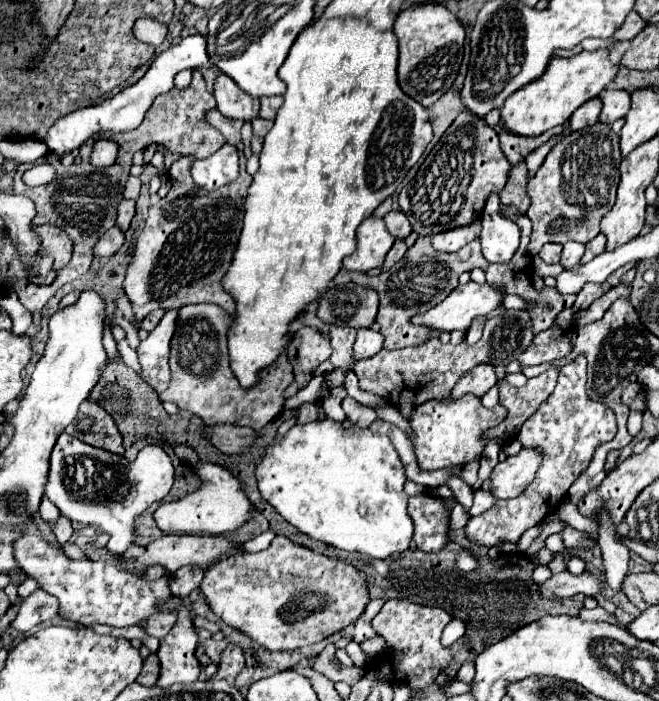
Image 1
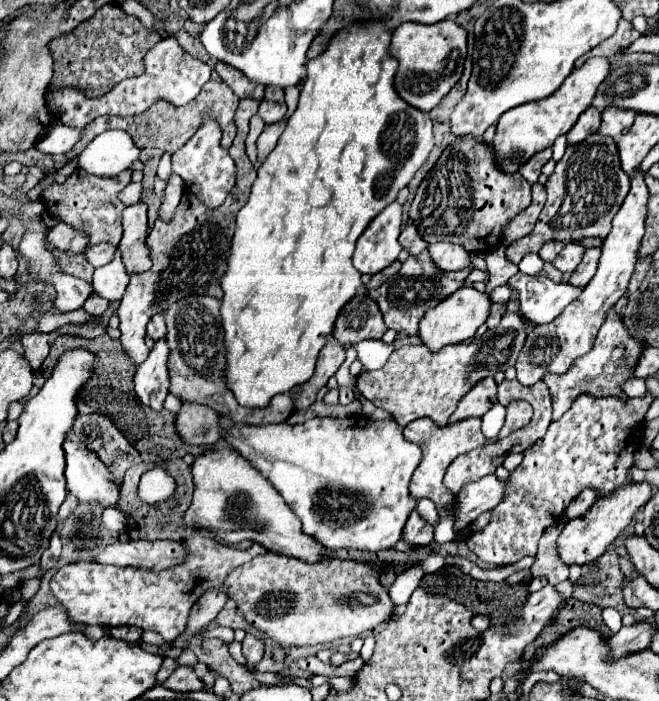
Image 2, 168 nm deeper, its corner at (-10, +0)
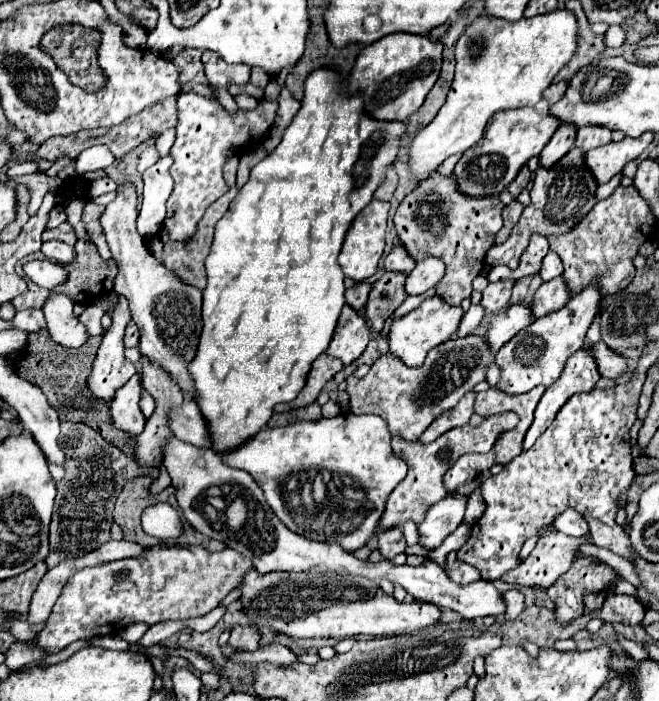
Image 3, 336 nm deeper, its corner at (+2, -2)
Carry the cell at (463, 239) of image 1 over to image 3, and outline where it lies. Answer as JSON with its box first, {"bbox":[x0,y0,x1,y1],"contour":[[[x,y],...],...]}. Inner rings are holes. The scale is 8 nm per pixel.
{"bbox":[406,256,446,294],"contour":[[[428,256],[424,260],[418,260],[416,268],[406,278],[406,292],[408,294],[422,294],[428,288],[436,286],[444,274],[446,274],[446,266],[440,258]]]}

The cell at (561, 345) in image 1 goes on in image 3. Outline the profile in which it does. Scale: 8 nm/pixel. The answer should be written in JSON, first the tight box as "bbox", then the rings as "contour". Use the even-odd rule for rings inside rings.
{"bbox":[496,284,602,394],"contour":[[[588,284],[584,286],[578,294],[574,294],[566,306],[560,310],[554,310],[546,314],[544,318],[538,318],[528,326],[526,330],[520,330],[516,336],[512,336],[498,352],[496,352],[496,364],[502,370],[500,382],[496,384],[500,390],[508,394],[524,394],[532,390],[538,384],[552,386],[558,376],[564,370],[566,360],[584,346],[586,332],[594,320],[594,316],[600,312],[600,296],[602,292],[598,290],[600,286]]]}

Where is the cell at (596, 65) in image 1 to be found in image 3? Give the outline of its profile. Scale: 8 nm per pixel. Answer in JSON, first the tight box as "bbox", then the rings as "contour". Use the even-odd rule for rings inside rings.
{"bbox":[454,80,568,196],"contour":[[[566,80],[556,82],[556,84],[548,86],[540,104],[536,104],[532,108],[524,108],[524,110],[496,112],[488,120],[488,126],[486,126],[480,142],[474,148],[466,150],[462,160],[454,168],[454,176],[458,178],[460,190],[464,190],[464,194],[472,194],[472,196],[490,196],[490,194],[500,194],[502,190],[506,190],[506,186],[516,178],[518,170],[532,156],[538,156],[542,152],[542,148],[548,144],[552,134],[560,126],[560,120],[550,114],[550,108],[554,102],[558,102],[564,96],[566,88],[568,88]]]}

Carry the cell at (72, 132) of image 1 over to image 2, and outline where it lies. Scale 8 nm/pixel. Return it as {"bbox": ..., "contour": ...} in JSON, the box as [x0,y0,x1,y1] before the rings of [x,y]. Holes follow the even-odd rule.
{"bbox":[36,124,84,154],"contour":[[[54,124],[40,136],[40,140],[36,142],[36,150],[40,150],[42,154],[64,154],[74,148],[82,132],[84,130],[68,128],[64,124]]]}

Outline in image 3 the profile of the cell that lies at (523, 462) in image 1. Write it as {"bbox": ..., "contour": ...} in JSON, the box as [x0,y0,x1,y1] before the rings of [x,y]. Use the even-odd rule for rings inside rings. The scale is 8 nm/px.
{"bbox":[418,492,466,548],"contour":[[[458,492],[446,494],[440,502],[436,502],[422,524],[418,524],[420,530],[420,544],[426,548],[438,548],[448,534],[452,534],[458,524],[464,520],[466,512],[466,496]]]}

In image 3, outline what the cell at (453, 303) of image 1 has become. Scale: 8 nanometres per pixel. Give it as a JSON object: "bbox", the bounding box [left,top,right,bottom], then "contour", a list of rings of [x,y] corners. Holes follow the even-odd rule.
{"bbox":[388,296,464,366],"contour":[[[440,296],[426,298],[416,310],[412,310],[410,314],[402,316],[400,320],[396,320],[392,324],[390,334],[388,334],[388,344],[390,344],[392,354],[402,358],[402,362],[408,364],[408,366],[420,366],[424,362],[426,354],[432,348],[436,348],[438,344],[442,344],[442,342],[452,338],[452,334],[460,326],[462,316],[464,316],[464,310],[460,306],[448,304],[444,298],[440,298]]]}

